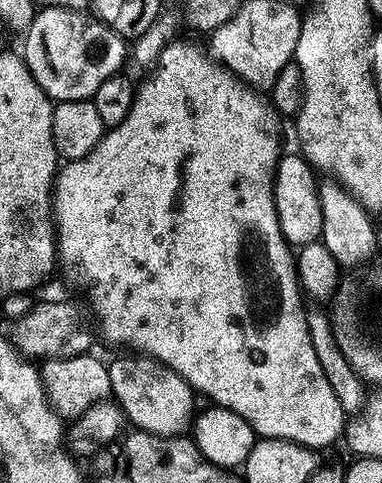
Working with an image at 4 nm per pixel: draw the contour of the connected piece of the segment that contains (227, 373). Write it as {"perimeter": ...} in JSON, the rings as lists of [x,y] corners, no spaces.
{"perimeter":[[[173,39],[168,42],[168,45],[157,54],[151,68],[147,70],[149,72],[148,78],[136,85],[136,98],[130,107],[130,115],[126,115],[126,119],[122,119],[122,123],[118,123],[118,127],[107,130],[104,138],[98,143],[98,147],[94,147],[94,151],[90,151],[90,155],[59,166],[50,192],[50,217],[54,222],[55,252],[59,268],[61,270],[64,268],[64,273],[70,280],[77,281],[78,284],[85,285],[88,288],[88,301],[92,304],[93,311],[96,312],[96,321],[100,324],[100,333],[110,344],[121,345],[124,348],[121,350],[131,351],[133,354],[145,357],[153,357],[156,361],[161,361],[163,365],[170,367],[178,375],[182,375],[182,379],[186,379],[189,387],[199,396],[201,393],[202,396],[209,397],[212,400],[209,402],[213,406],[229,409],[238,415],[242,415],[242,419],[246,419],[246,423],[250,423],[250,427],[257,438],[273,437],[283,441],[293,441],[299,445],[304,445],[307,449],[323,451],[327,445],[334,444],[339,437],[341,440],[342,434],[346,429],[346,416],[344,417],[344,409],[340,406],[339,399],[336,398],[335,387],[328,382],[328,377],[324,374],[324,365],[320,362],[319,355],[316,354],[315,343],[312,342],[312,329],[308,326],[307,315],[304,314],[305,298],[302,296],[302,290],[296,275],[296,259],[293,246],[289,245],[287,239],[282,235],[282,227],[278,227],[278,211],[274,207],[274,179],[276,178],[276,164],[279,163],[282,156],[282,148],[280,149],[280,124],[282,124],[282,118],[273,109],[271,100],[263,92],[253,89],[238,75],[234,75],[207,48],[204,50],[202,46],[195,45],[192,41],[180,40]]]}

